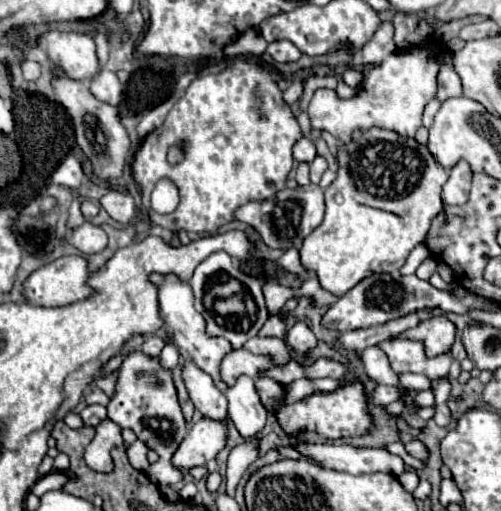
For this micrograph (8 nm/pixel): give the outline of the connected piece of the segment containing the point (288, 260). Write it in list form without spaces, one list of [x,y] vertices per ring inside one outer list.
[[[288,249],[288,251],[278,259],[278,263],[284,267],[284,271],[288,271],[288,273],[298,273],[300,277],[306,277],[306,269],[304,269],[302,263],[300,263],[298,249]]]

